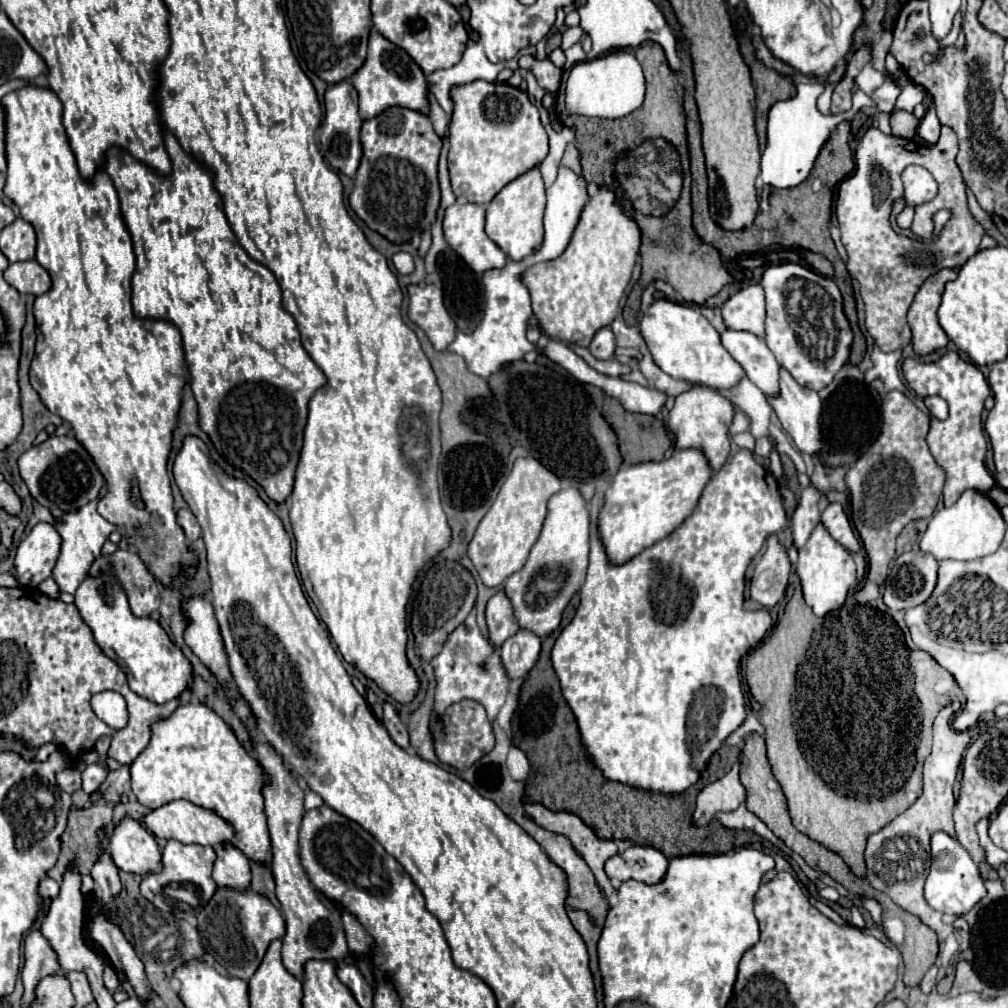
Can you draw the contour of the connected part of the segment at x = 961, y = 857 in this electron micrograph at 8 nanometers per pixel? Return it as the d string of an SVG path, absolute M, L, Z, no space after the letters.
M937 832L931 838L931 856L933 856L933 862L931 862L927 882L925 882L927 904L933 910L943 912L943 914L951 914L951 916L967 914L987 894L977 864L971 860L967 850L955 838L943 832Z

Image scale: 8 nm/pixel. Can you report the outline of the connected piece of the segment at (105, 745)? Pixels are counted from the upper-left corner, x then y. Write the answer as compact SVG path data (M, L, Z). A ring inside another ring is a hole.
M103 736L103 738L99 738L99 742L95 744L95 750L97 750L97 754L99 754L99 764L101 766L105 766L107 768L107 750L109 750L109 744L111 744L111 738L109 736Z

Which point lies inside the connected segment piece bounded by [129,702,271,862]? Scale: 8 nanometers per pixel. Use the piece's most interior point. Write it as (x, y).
(192, 754)

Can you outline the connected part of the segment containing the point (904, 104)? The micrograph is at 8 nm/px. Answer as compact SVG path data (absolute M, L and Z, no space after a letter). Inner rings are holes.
M911 82L911 84L907 84L907 88L901 90L895 106L903 108L907 112L913 112L913 108L923 102L923 98L925 98L925 88L919 86L919 84L915 84L915 82Z

